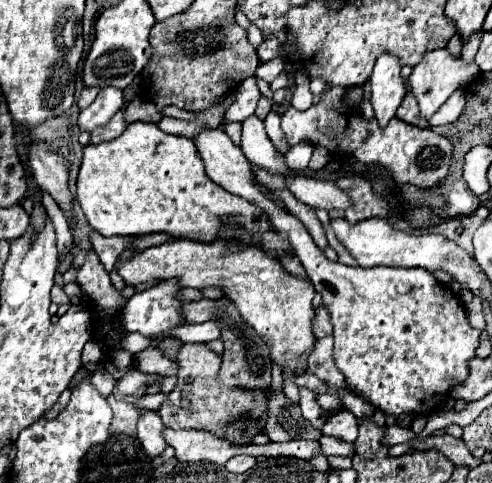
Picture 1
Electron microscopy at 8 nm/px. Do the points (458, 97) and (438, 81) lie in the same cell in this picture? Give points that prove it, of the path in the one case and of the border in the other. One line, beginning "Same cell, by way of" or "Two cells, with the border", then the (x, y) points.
Two cells, with the border (428, 119), (440, 109), (440, 106), (454, 92), (461, 90)

